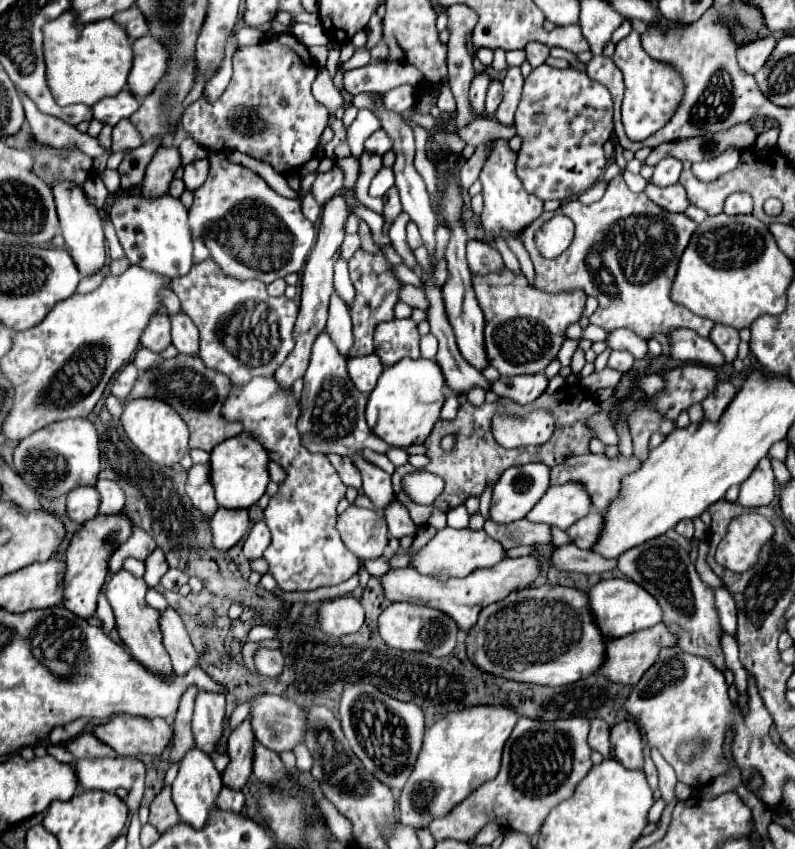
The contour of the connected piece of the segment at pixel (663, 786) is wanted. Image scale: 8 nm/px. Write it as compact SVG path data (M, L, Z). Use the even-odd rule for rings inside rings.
M652 750L652 760L658 768L658 774L660 774L660 792L662 792L662 800L666 804L670 804L672 800L676 800L676 794L674 794L674 788L676 788L676 774L672 770L672 766L668 762L664 762L664 758L660 758L660 754L656 754Z

